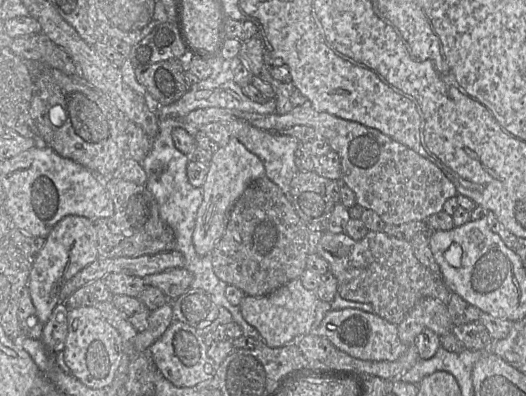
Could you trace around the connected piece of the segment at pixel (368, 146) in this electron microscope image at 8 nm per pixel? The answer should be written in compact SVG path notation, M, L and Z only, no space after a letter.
M309 104L295 107L283 115L208 107L193 110L181 119L198 127L214 121L227 122L241 119L264 131L283 132L295 125L314 128L339 155L342 169L341 181L355 193L356 203L364 209L376 212L385 224L400 225L413 221L425 221L432 214L442 211L444 202L448 198L458 194L455 185L438 166L412 149L376 129L326 112L319 112Z

